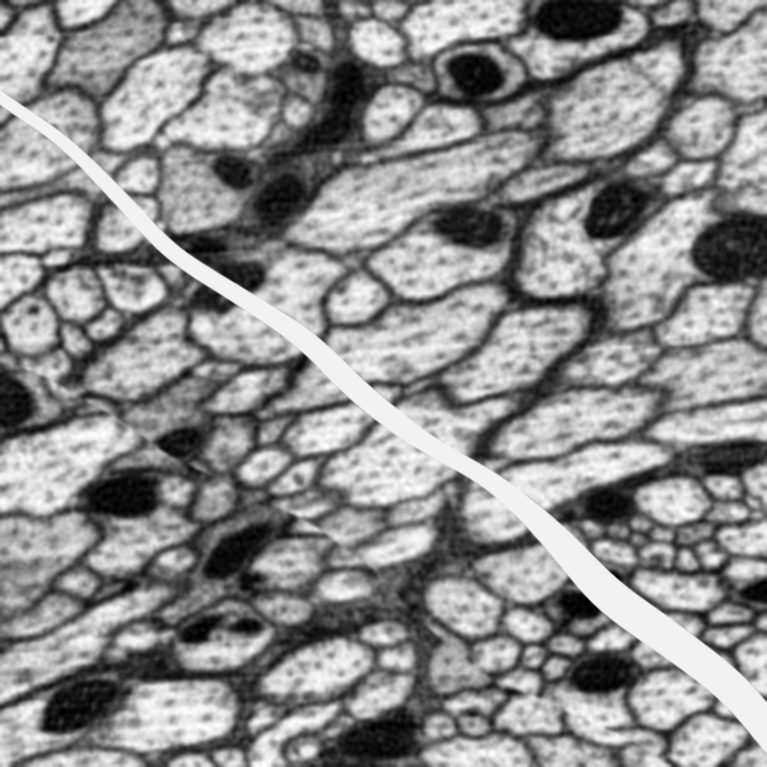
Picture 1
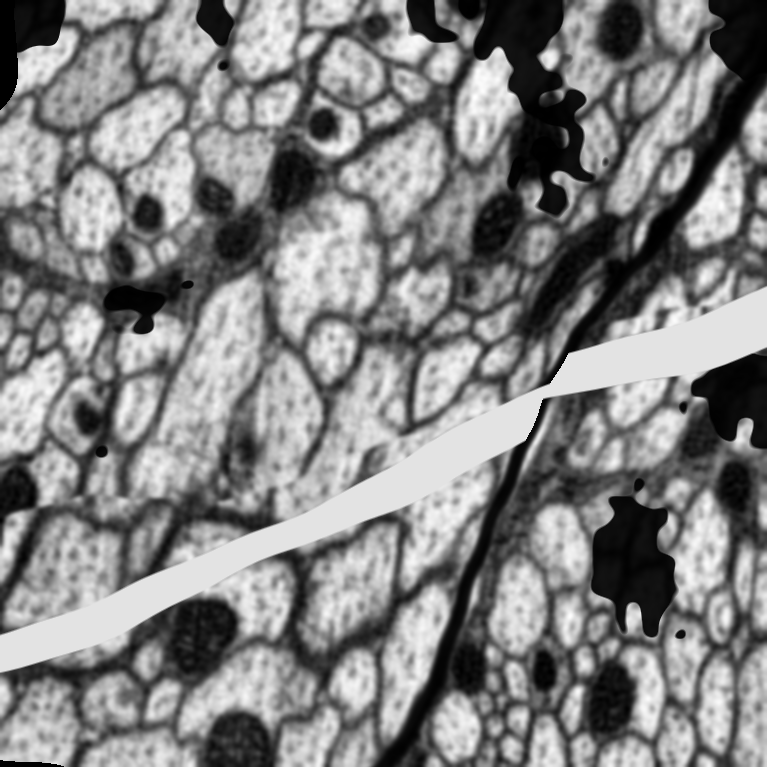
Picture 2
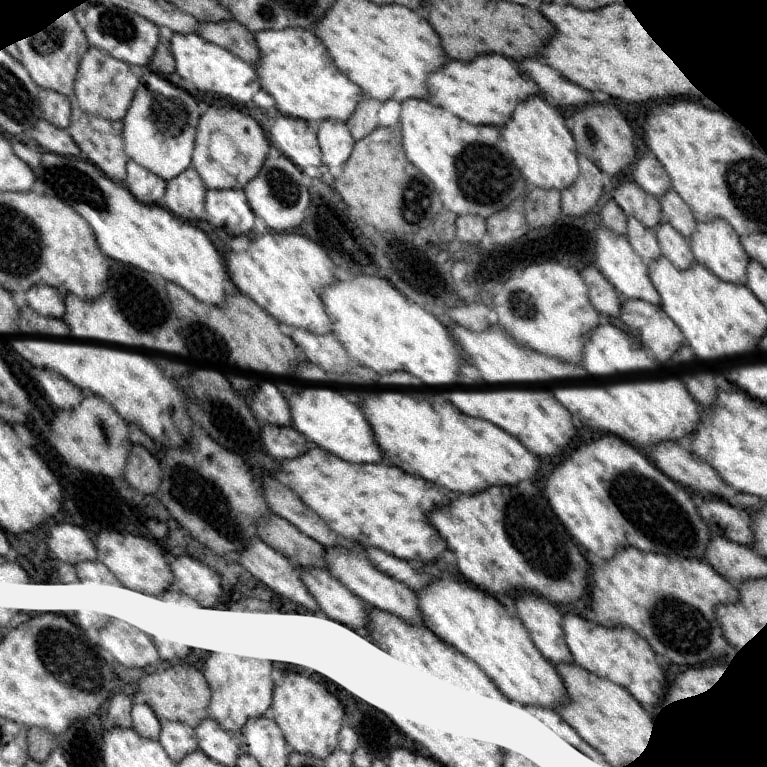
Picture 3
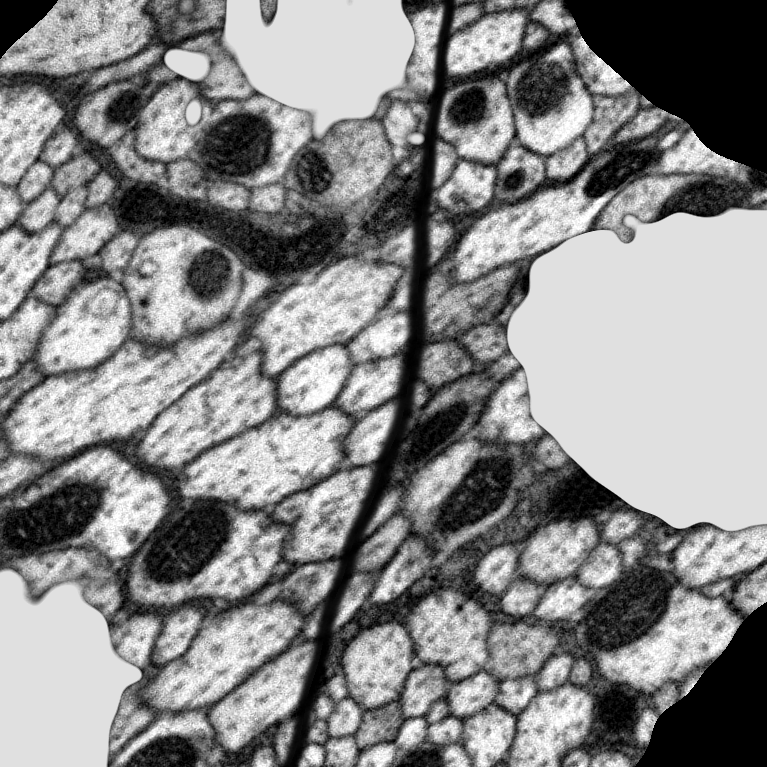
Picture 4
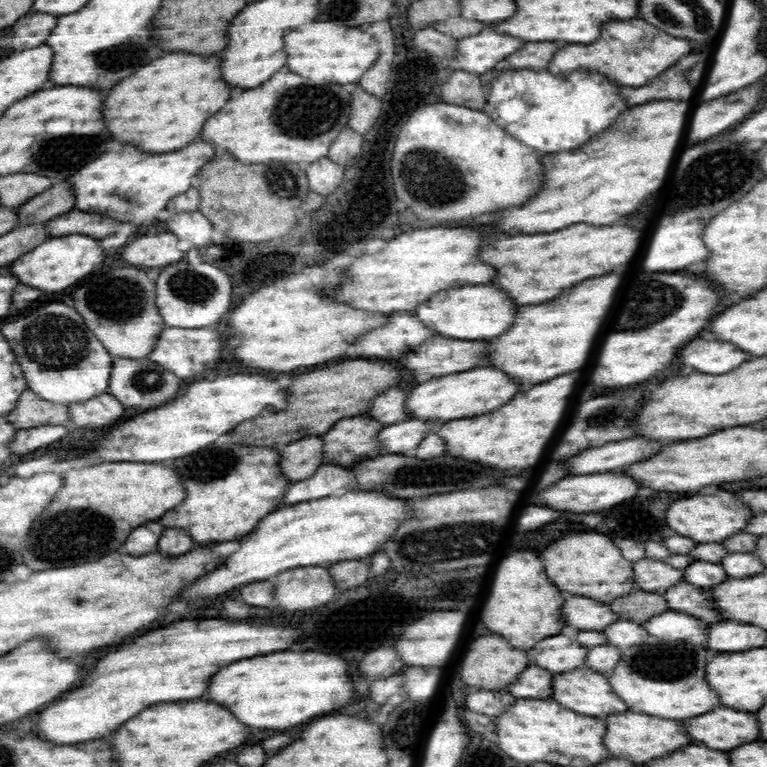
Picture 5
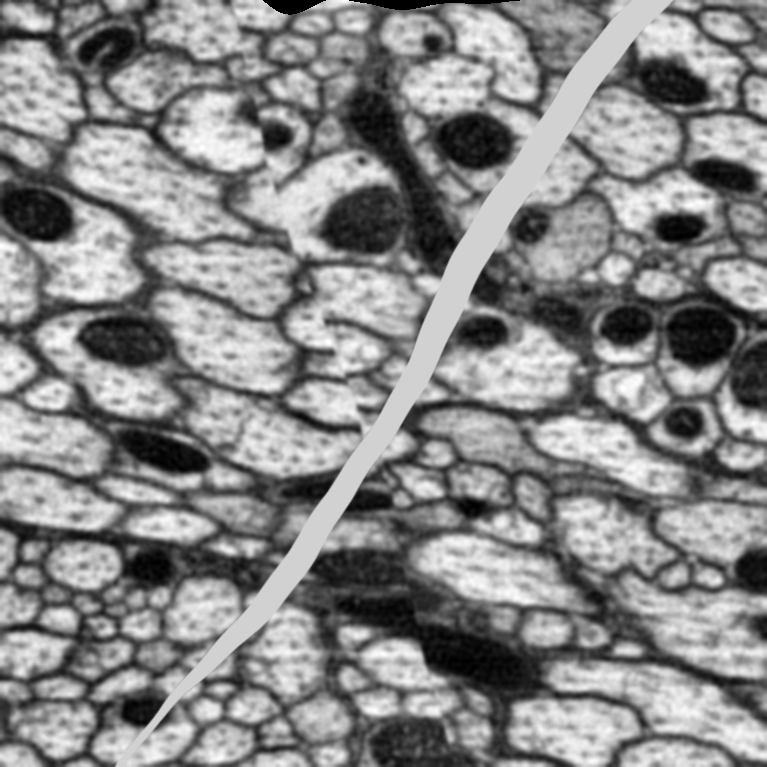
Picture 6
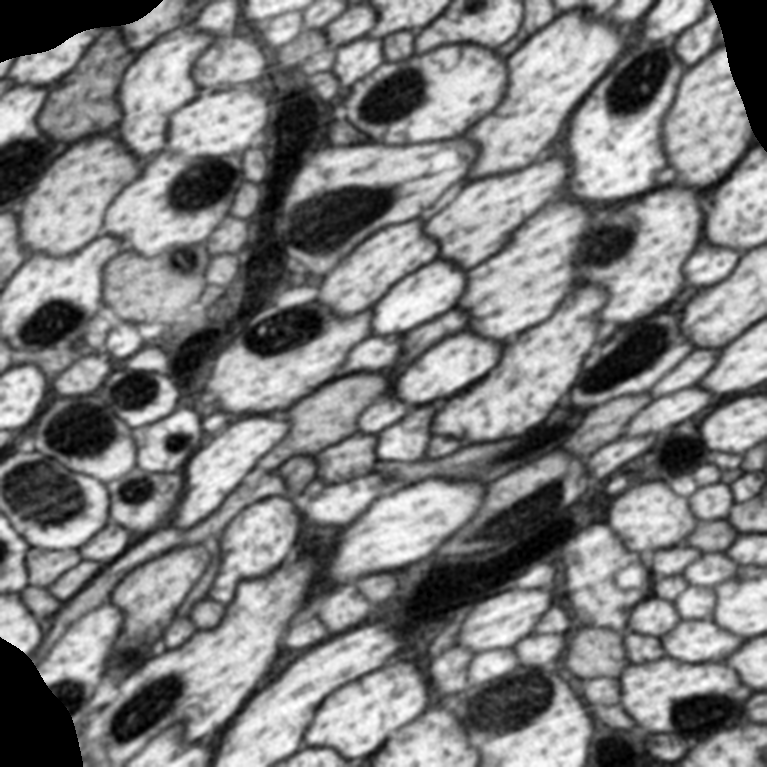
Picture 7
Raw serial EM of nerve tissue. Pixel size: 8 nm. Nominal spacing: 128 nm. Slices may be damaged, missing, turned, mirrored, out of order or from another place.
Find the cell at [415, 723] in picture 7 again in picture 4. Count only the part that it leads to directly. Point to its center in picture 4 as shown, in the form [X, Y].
[747, 539]

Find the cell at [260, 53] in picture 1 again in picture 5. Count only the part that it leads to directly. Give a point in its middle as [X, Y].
[327, 53]

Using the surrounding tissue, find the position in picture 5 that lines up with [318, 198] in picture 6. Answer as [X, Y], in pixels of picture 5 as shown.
[489, 156]

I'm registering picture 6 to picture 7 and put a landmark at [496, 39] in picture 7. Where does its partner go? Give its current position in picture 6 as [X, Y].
[138, 104]

